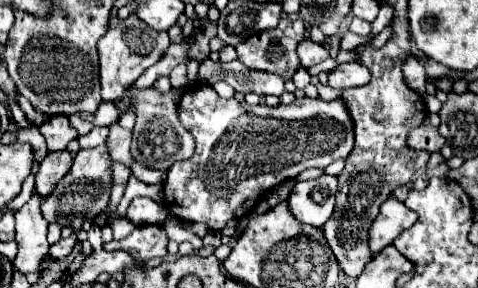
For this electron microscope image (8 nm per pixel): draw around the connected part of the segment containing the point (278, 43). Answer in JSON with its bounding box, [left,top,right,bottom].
[236,16,304,80]

